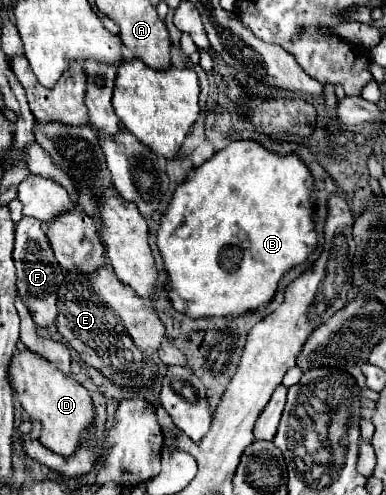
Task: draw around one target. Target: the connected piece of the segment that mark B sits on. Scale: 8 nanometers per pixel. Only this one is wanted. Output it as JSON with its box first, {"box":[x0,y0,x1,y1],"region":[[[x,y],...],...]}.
{"box":[157,140,317,318],"region":[[[235,140],[227,148],[217,152],[211,160],[207,160],[205,164],[195,168],[193,176],[187,178],[183,184],[179,184],[177,190],[173,192],[173,198],[171,198],[167,210],[163,212],[163,218],[161,218],[161,224],[159,224],[159,230],[157,230],[157,248],[159,248],[159,254],[165,262],[167,272],[171,276],[169,286],[171,286],[171,292],[179,298],[179,300],[171,300],[173,308],[181,314],[187,314],[189,318],[231,316],[231,314],[241,316],[245,312],[253,312],[253,310],[265,306],[267,302],[271,302],[283,274],[287,270],[291,270],[293,266],[305,262],[307,256],[317,246],[317,234],[315,234],[315,224],[313,224],[313,218],[311,218],[311,200],[309,200],[311,190],[313,190],[313,176],[307,170],[307,166],[301,162],[299,156],[295,156],[295,154],[277,156],[277,154],[265,150],[261,144],[257,144],[253,140]]]}

